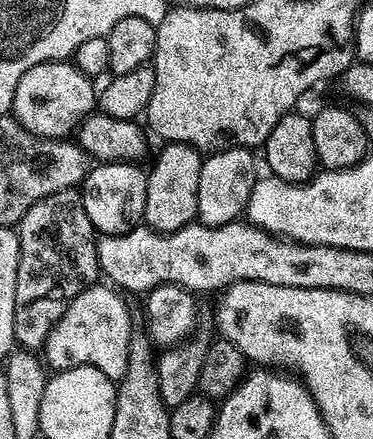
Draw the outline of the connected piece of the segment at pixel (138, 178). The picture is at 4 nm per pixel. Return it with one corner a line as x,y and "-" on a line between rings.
104,161
95,164
83,177
80,192
84,211
88,211
88,219
92,219
99,234
126,233
142,221
147,175
142,167
133,161

